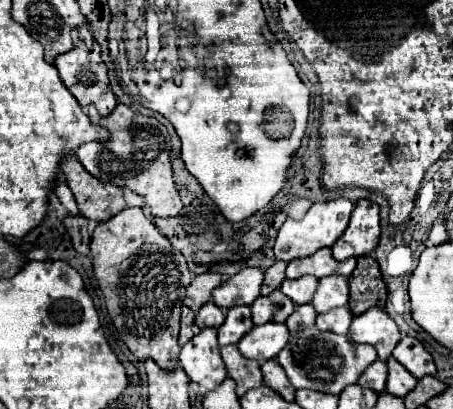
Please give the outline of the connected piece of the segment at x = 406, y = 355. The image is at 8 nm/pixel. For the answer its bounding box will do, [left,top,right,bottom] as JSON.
[393,336,435,380]

